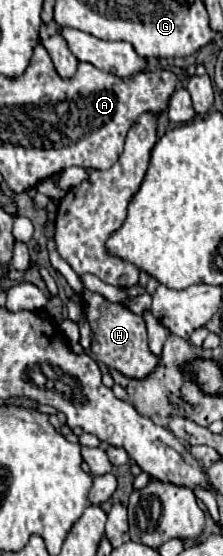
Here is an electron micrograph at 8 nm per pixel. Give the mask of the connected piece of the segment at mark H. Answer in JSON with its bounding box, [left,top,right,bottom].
[81,290,159,380]

